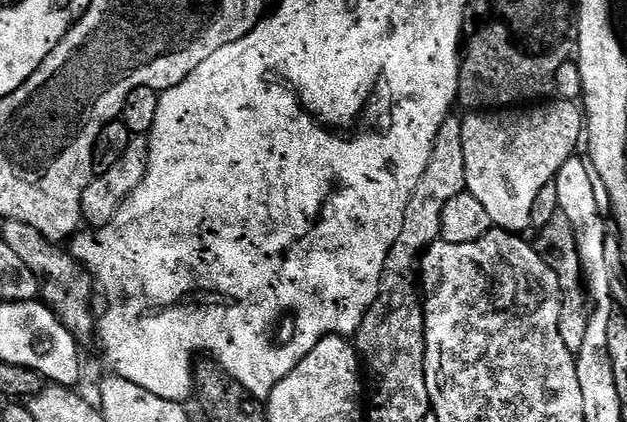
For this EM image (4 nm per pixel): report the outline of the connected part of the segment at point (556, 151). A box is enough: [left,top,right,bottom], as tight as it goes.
[462,98,585,233]

